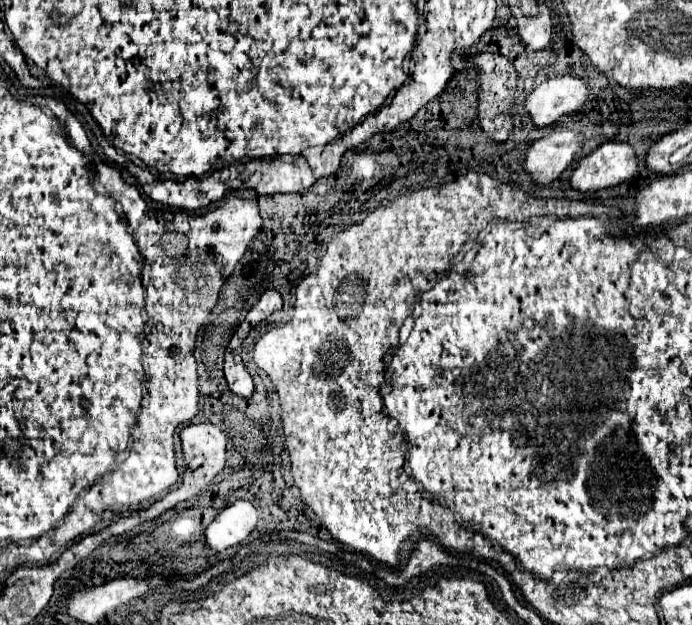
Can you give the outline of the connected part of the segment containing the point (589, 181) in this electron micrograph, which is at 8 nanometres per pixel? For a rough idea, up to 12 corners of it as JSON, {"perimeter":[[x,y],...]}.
{"perimeter":[[609,141],[575,163],[581,193],[615,187],[637,173],[629,143]]}

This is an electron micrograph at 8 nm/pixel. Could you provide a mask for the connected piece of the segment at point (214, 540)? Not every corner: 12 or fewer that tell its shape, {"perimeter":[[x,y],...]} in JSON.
{"perimeter":[[235,501],[207,525],[207,545],[225,551],[253,531],[261,509]]}

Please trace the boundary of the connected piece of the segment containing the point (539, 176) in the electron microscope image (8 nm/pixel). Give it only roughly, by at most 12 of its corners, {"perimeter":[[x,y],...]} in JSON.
{"perimeter":[[553,129],[535,141],[523,169],[549,185],[581,149],[583,137]]}

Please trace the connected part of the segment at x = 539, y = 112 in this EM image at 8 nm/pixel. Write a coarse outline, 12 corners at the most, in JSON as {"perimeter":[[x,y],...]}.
{"perimeter":[[581,77],[541,83],[525,101],[535,127],[549,127],[587,101]]}

